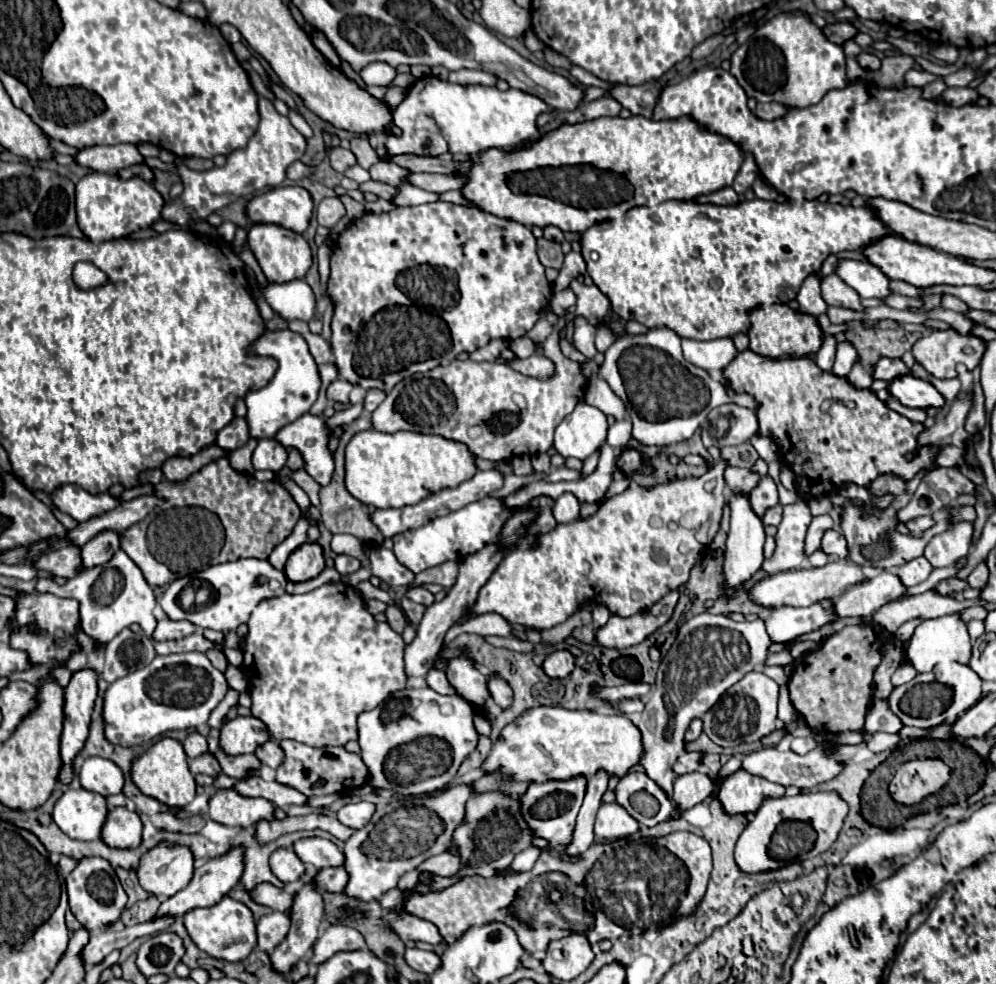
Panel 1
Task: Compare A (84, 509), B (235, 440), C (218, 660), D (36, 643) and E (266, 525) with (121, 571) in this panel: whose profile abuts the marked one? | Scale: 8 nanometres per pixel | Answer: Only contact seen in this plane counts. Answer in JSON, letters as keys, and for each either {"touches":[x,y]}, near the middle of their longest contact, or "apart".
{"A":"apart","B":"apart","C":"apart","D":{"touches":[63,597]},"E":{"touches":[137,566]}}

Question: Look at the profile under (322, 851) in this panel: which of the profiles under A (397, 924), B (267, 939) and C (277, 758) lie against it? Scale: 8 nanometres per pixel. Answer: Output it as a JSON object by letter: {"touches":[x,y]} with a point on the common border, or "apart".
{"A":"apart","B":"apart","C":"apart"}

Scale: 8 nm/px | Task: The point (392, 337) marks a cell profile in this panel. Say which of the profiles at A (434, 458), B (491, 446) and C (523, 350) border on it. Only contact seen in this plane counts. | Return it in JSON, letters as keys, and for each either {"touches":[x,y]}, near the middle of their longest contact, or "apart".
{"A":"apart","B":{"touches":[423,371]},"C":{"touches":[517,338]}}

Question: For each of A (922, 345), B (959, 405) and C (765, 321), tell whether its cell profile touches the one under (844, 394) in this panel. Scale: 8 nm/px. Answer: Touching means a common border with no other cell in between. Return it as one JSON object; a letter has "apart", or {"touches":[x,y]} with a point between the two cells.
{"A":"apart","B":{"touches":[924,446]},"C":{"touches":[774,358]}}

